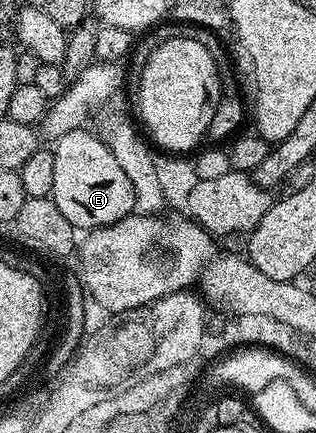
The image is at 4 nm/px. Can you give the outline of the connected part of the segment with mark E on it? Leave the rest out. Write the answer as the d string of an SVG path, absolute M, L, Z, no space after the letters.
M86 128L68 132L67 135L53 143L56 173L52 179L52 197L56 208L64 212L64 217L79 231L89 232L97 230L99 226L111 226L128 215L135 213L132 181L128 180L127 173L116 162L113 153L101 141L97 133L89 134Z

